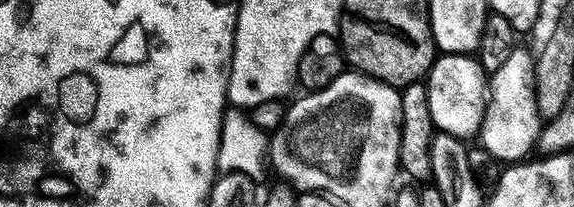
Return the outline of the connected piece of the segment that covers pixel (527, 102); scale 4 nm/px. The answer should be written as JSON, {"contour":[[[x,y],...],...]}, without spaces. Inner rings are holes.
{"contour":[[[517,45],[510,53],[510,57],[506,57],[506,62],[498,70],[491,72],[488,84],[488,103],[484,106],[484,116],[478,132],[478,143],[490,154],[493,160],[504,165],[511,165],[517,161],[527,160],[533,154],[533,152],[531,153],[532,146],[534,148],[537,146],[541,130],[542,120],[540,110],[536,105],[536,64],[534,56],[528,49]]]}

